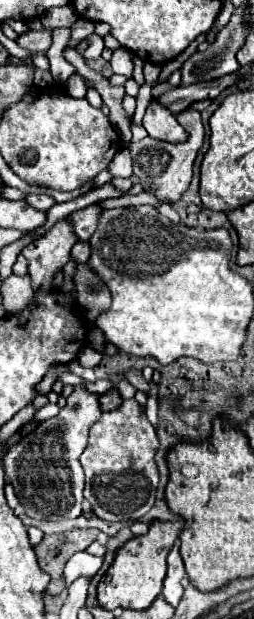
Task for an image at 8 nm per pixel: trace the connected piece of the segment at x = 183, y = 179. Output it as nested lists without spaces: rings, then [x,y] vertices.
[[[188,108],[188,110],[180,112],[176,118],[178,118],[180,126],[184,126],[186,132],[190,134],[186,142],[182,142],[182,144],[170,144],[170,142],[162,142],[162,140],[146,136],[140,142],[128,142],[126,144],[126,148],[130,150],[130,156],[132,156],[134,176],[138,176],[142,184],[146,182],[146,184],[154,186],[156,188],[154,194],[158,198],[170,198],[172,202],[176,202],[184,194],[184,190],[190,186],[192,164],[194,164],[194,160],[198,156],[198,150],[204,144],[204,126],[202,126],[198,110]]]

